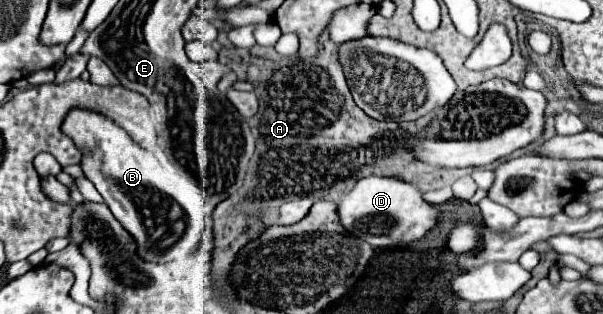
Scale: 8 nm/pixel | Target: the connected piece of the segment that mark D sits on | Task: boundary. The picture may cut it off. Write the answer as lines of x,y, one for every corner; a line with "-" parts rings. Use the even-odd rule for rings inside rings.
369,176
343,196
337,204
339,222
353,236
369,242
373,248
405,246
423,238
437,222
437,208
421,198
421,192
407,182
395,178

